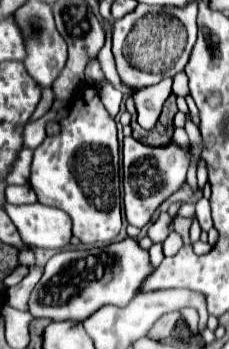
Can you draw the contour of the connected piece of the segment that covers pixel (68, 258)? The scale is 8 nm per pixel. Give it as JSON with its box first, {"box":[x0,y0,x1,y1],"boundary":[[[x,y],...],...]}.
{"box":[28,237,154,321],"boundary":[[[132,237],[88,251],[60,251],[46,263],[44,275],[32,291],[28,309],[34,317],[48,317],[54,321],[84,321],[102,305],[128,305],[150,273],[154,273],[150,255]]]}

